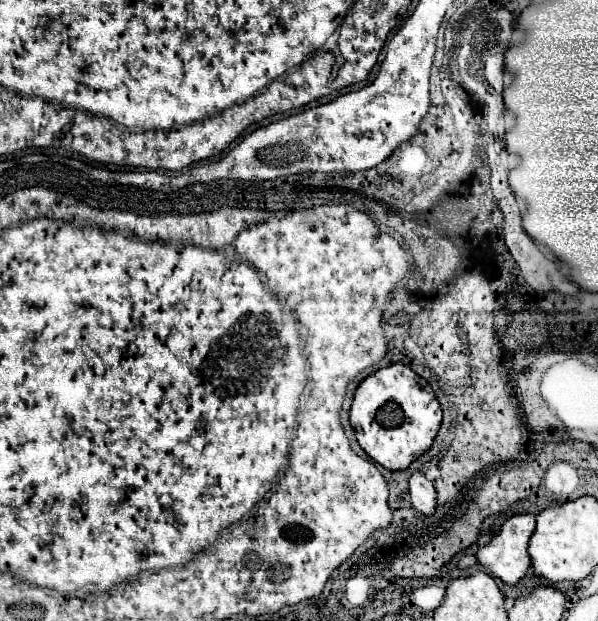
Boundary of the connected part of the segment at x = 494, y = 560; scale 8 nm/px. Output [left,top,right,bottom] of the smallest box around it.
[477,514,535,584]

